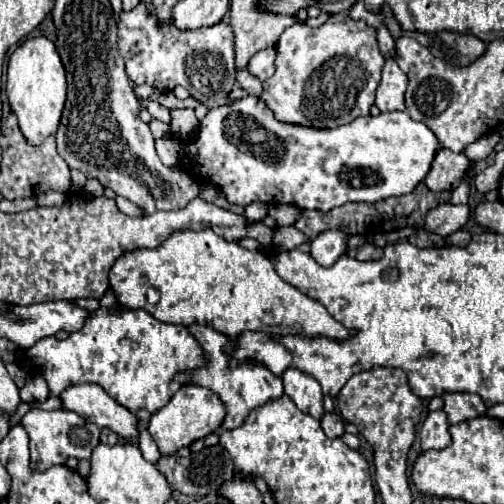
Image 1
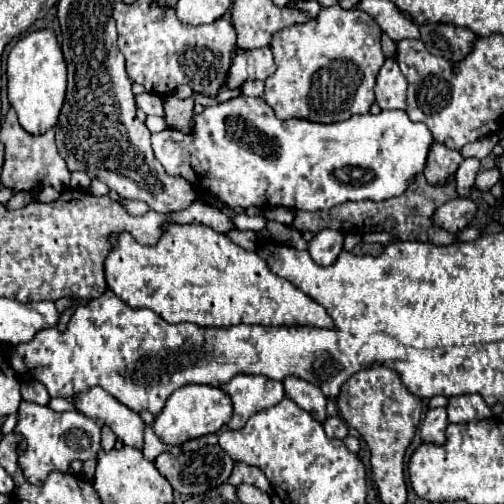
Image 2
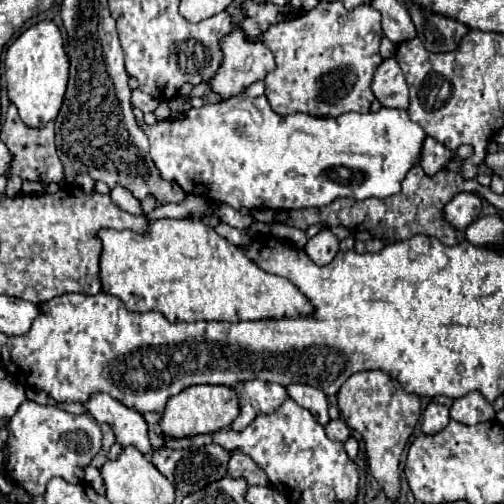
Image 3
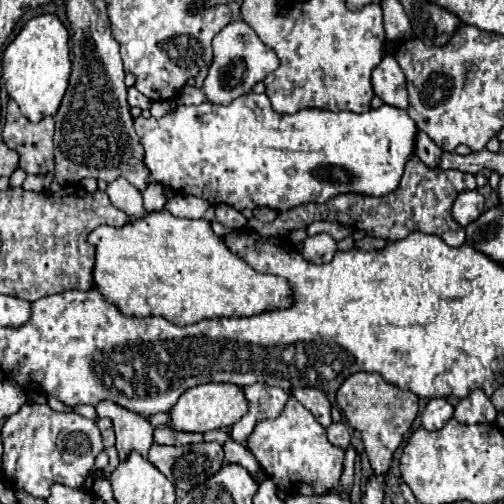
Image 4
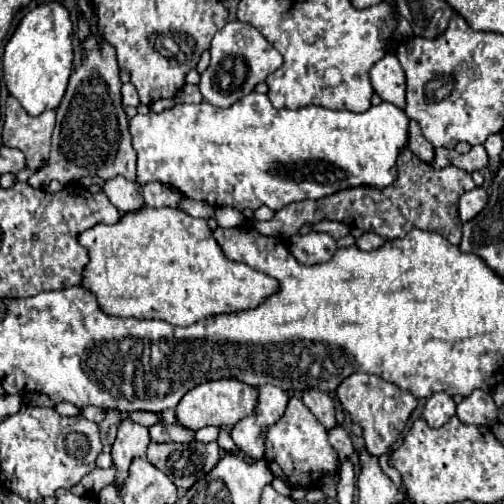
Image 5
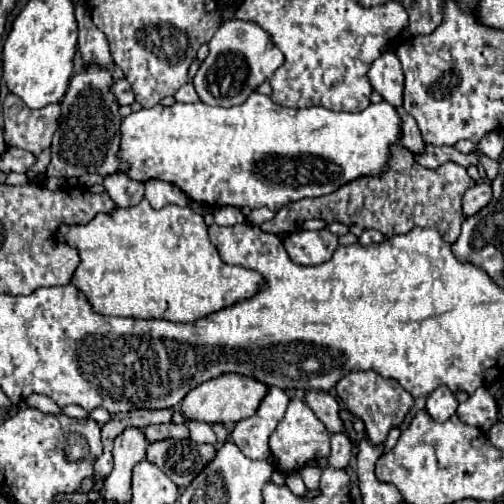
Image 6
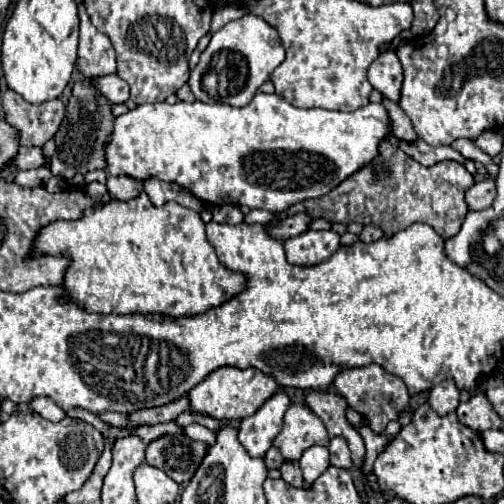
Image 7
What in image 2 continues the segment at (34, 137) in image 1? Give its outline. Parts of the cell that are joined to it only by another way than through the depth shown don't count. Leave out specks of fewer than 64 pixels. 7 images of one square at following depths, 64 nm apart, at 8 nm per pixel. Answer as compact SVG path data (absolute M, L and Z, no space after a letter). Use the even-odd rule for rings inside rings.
M52 30L32 32L20 38L8 54L6 76L8 76L8 100L18 114L20 126L34 136L54 128L66 94L66 64Z

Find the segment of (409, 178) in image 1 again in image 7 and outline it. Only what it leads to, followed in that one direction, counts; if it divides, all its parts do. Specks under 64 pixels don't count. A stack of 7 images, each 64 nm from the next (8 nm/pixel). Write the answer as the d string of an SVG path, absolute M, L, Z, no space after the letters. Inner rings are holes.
M256 92L254 98L250 100L250 104L242 106L242 108L234 108L230 104L204 104L200 100L196 100L194 104L188 104L188 102L176 102L176 104L158 102L158 104L142 104L142 106L138 106L134 110L128 110L126 114L116 118L112 144L108 144L108 152L106 152L106 156L108 156L108 168L106 170L112 176L124 174L124 176L130 176L130 178L136 178L136 180L160 178L164 182L178 182L192 196L196 196L202 202L210 202L214 206L236 204L236 206L262 208L262 210L270 210L270 212L278 214L278 212L282 212L284 208L288 208L296 202L302 202L302 200L308 200L308 198L320 198L320 196L328 194L338 184L342 184L346 178L350 178L354 172L368 166L372 160L378 158L380 142L388 136L390 136L390 114L384 108L384 104L372 104L372 102L364 108L358 108L356 112L332 112L332 110L324 110L324 108L294 108L284 98L278 98L276 94L264 94L264 92Z

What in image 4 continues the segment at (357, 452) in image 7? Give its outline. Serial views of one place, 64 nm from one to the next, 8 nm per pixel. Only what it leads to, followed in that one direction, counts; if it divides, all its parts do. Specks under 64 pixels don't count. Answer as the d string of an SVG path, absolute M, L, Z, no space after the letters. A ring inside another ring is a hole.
M294 388L292 390L292 396L302 406L306 406L324 428L332 422L332 418L330 418L330 402L324 396L324 392L316 390L316 388Z

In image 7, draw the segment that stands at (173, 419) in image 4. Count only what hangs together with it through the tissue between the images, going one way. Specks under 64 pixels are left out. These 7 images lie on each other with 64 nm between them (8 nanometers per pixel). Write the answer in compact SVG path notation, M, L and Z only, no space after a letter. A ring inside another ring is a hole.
M218 368L208 376L208 380L202 380L192 392L188 394L190 398L190 412L202 414L202 416L212 416L222 422L234 422L252 416L274 392L278 390L278 384L270 376L260 376L256 368Z

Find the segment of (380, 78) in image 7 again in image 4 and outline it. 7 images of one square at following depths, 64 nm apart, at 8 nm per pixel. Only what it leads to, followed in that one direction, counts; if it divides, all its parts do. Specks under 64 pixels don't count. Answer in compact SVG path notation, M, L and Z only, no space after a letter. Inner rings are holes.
M386 54L382 62L372 72L372 88L374 94L390 106L408 108L408 92L406 92L406 78L398 62L392 54Z

